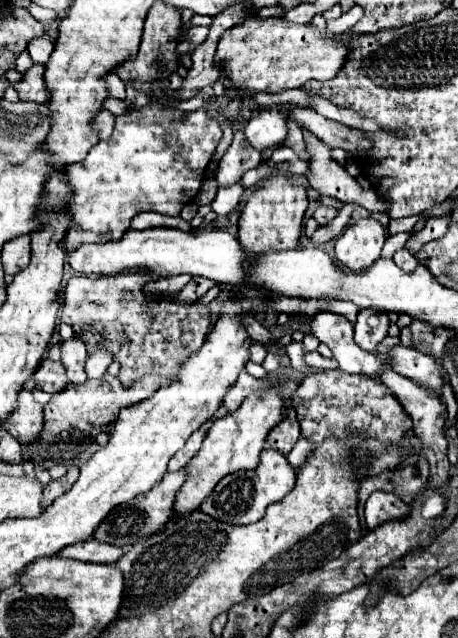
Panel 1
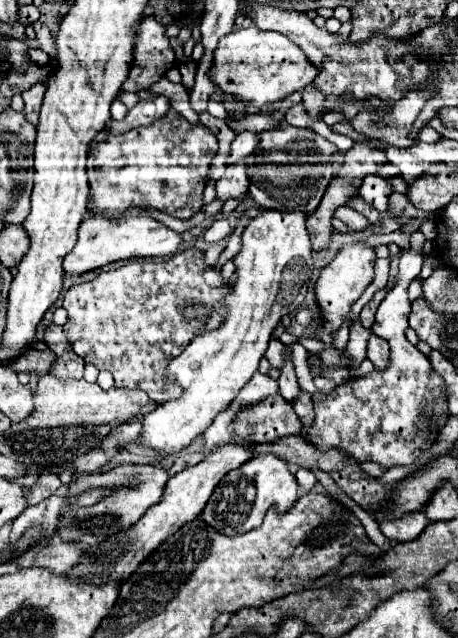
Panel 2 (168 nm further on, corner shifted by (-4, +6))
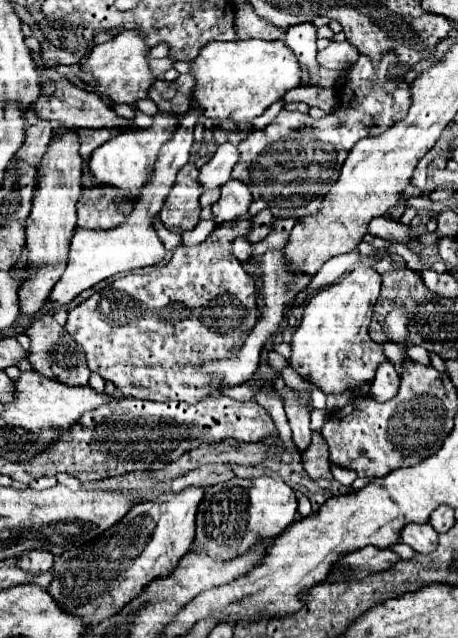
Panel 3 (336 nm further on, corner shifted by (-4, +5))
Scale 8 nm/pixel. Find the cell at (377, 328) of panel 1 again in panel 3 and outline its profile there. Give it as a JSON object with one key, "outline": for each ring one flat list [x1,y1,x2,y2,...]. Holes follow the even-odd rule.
{"outline":[[387,361,385,365,381,365,381,369,377,369,377,377,371,385,371,397,377,401,389,401,393,395,397,395,399,383,401,383,401,379,399,379,393,363]]}

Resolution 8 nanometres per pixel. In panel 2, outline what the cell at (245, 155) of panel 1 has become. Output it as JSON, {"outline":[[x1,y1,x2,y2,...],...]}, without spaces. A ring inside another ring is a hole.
{"outline":[[229,164,225,170,225,176,217,180,217,198,229,200,239,198,249,188,249,176,247,176,247,164]]}

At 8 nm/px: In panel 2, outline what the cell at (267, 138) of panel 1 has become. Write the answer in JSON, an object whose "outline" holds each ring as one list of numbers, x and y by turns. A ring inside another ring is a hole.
{"outline":[[245,130,245,132,239,132,235,142,231,144,231,156,227,160,227,164,235,164,237,160,253,154,253,150,257,148,259,144,259,132,251,132,251,130]]}

